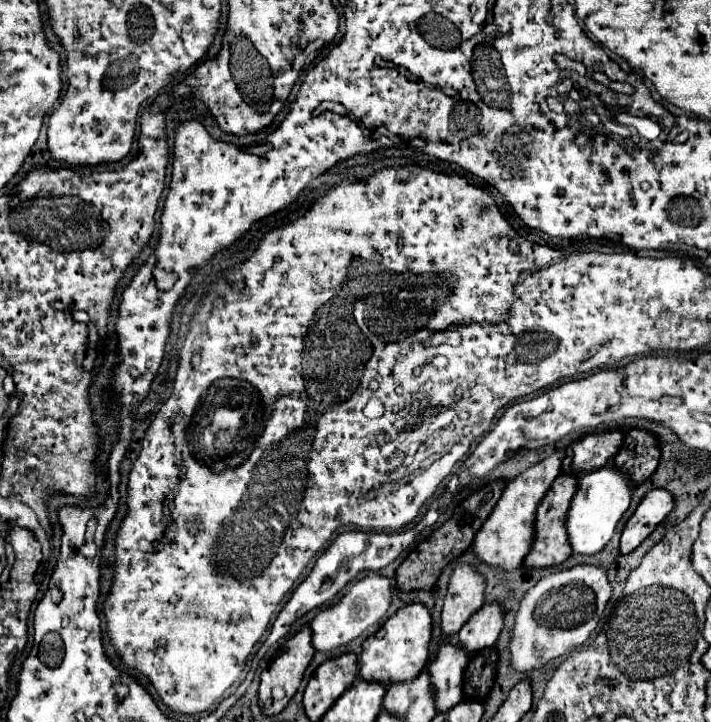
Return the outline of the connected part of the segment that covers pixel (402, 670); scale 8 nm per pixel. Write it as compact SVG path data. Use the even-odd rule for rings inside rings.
M415 602L397 610L393 616L389 616L389 620L381 626L377 634L369 636L363 642L363 652L359 658L359 674L367 682L383 682L383 684L413 680L427 666L431 632L433 632L431 612L423 602Z

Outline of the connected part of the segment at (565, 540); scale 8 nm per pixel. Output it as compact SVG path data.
M559 474L555 482L551 484L551 490L545 494L539 510L537 510L537 522L535 522L535 544L531 552L525 558L525 566L533 568L543 568L543 566L555 566L565 562L571 556L571 546L569 546L569 536L565 530L565 518L571 506L571 498L575 496L579 478L575 474Z

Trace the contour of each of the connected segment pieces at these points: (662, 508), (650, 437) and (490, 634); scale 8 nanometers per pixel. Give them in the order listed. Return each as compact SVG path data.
M663 488L651 490L625 524L625 530L621 534L621 554L633 552L667 518L667 514L673 508L675 500L669 490Z
M633 428L625 432L623 446L615 456L613 464L625 470L629 476L633 476L635 484L641 484L655 472L659 458L661 458L661 450L659 450L657 436L651 432Z
M497 602L483 604L481 610L477 610L461 628L457 642L465 646L469 652L477 652L483 648L489 648L495 644L503 630L505 610Z

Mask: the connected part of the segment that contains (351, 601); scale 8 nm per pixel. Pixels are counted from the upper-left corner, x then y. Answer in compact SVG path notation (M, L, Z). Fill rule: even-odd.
M367 574L365 578L355 582L351 590L337 604L321 610L313 618L311 630L313 630L315 650L327 652L327 650L337 650L341 646L347 646L353 638L363 634L369 626L379 622L379 618L385 616L389 604L391 604L391 580L381 574Z

